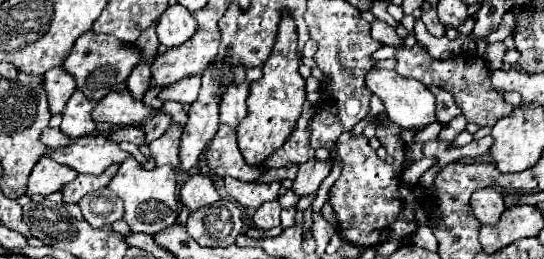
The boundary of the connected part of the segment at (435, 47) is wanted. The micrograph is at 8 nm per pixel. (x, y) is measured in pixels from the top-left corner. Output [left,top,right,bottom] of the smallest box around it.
[413,19,464,61]

